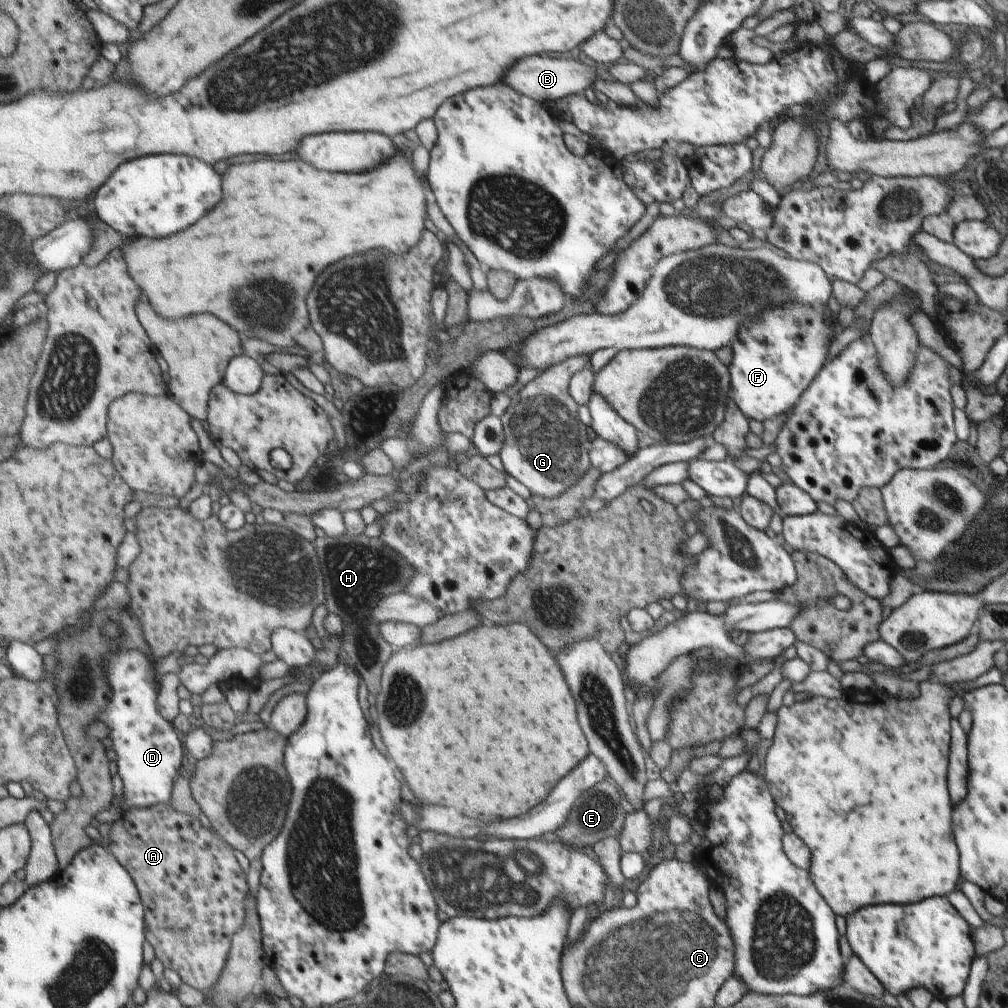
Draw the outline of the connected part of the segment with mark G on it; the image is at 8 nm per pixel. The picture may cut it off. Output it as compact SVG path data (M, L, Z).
M577 356L550 367L528 384L523 385L511 398L511 404L501 416L505 439L499 456L505 471L522 482L532 495L554 498L564 496L564 492L577 484L584 473L593 469L591 461L592 443L586 440L585 425L580 421L580 405L571 395L571 382L576 373L590 362L590 356Z

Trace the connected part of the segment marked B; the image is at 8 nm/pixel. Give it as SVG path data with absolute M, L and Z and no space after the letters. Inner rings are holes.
M530 56L528 60L520 60L520 64L514 64L514 68L508 68L508 72L502 78L502 82L508 84L518 94L533 98L534 101L539 103L544 103L545 101L555 102L568 95L590 94L590 90L593 89L592 84L596 80L616 81L606 68L600 68L600 66L596 65L589 66L568 56L562 56L562 58Z

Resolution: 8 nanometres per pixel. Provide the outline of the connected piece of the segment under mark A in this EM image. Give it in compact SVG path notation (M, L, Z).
M172 802L123 811L121 817L111 826L109 844L110 849L115 852L115 855L123 862L139 884L139 889L143 894L143 903L147 906L147 937L148 941L155 947L156 956L166 963L167 968L177 970L182 975L184 982L206 993L218 984L223 970L227 967L228 959L231 958L234 938L247 926L250 882L248 882L246 870L242 868L242 864L240 864L240 860L234 852L234 846L208 820L179 811Z

